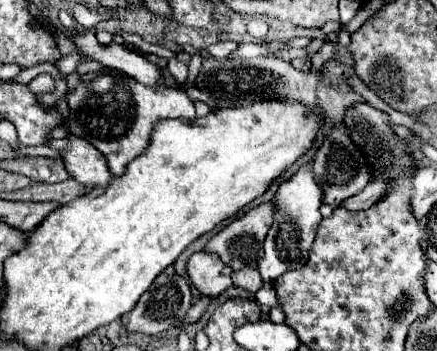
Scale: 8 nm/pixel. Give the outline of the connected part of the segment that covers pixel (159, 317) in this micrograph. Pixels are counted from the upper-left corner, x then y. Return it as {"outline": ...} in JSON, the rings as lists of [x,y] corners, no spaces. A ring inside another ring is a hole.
{"outline":[[[171,267],[167,271],[163,271],[151,285],[153,289],[145,291],[141,295],[141,299],[137,301],[137,305],[125,313],[121,317],[123,325],[129,329],[129,331],[139,331],[139,333],[147,333],[147,335],[157,335],[157,333],[163,333],[165,329],[171,329],[175,327],[183,317],[185,313],[189,311],[191,303],[193,303],[193,293],[191,293],[191,283],[185,275],[179,275],[175,273]]]}

